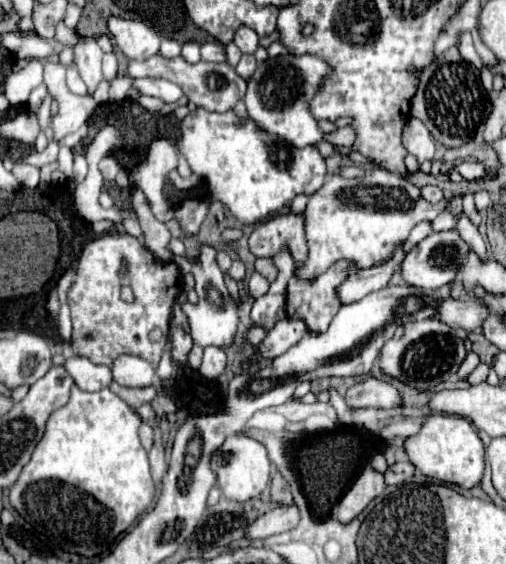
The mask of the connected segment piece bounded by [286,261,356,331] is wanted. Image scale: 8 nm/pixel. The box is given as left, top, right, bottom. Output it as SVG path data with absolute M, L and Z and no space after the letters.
M338 261L336 265L332 265L326 273L322 273L318 279L314 281L302 281L298 277L292 277L288 281L288 301L286 301L286 311L290 319L302 319L306 321L308 329L312 331L326 331L326 327L330 325L334 313L340 309L340 301L338 301L338 287L340 283L348 277L356 273L356 267L348 261Z

